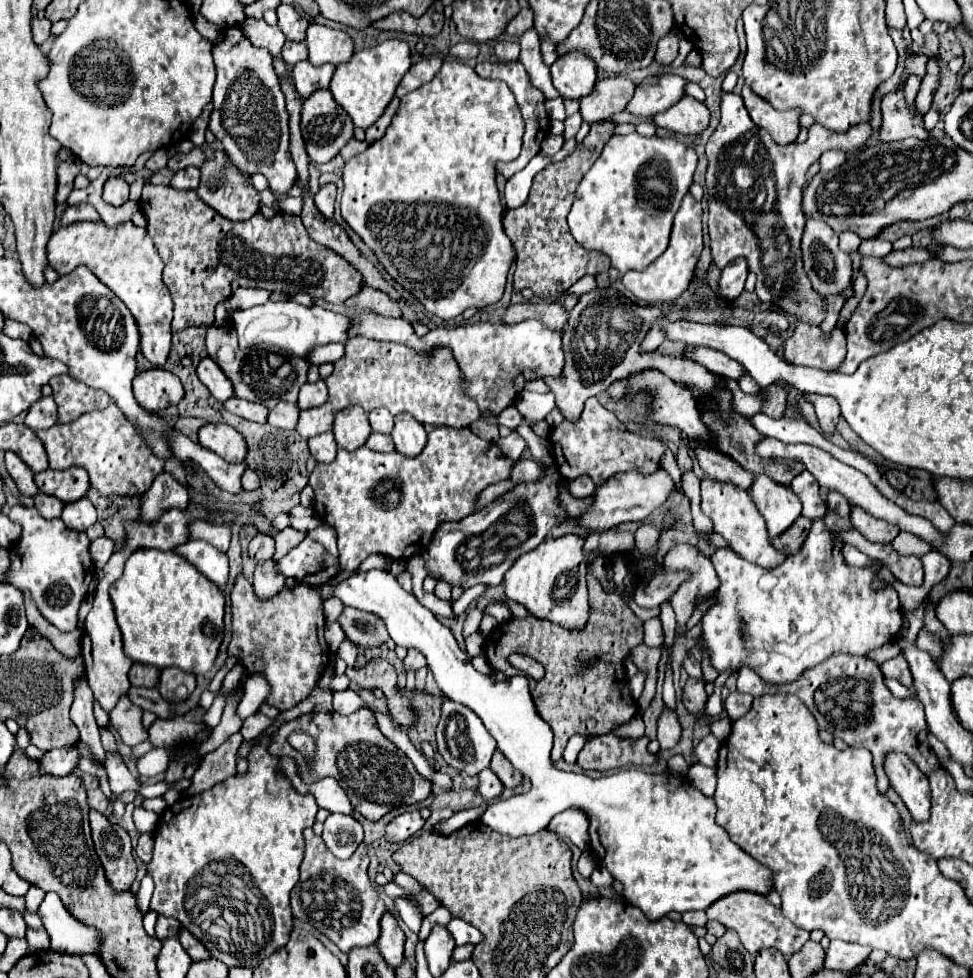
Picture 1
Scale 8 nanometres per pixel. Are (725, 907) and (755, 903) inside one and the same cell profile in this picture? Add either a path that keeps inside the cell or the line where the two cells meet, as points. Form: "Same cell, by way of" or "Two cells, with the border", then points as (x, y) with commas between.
Same cell, by way of (738, 913)

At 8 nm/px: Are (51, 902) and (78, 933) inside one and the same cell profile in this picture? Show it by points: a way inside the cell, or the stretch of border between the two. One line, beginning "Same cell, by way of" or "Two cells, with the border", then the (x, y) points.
Same cell, by way of (57, 922)

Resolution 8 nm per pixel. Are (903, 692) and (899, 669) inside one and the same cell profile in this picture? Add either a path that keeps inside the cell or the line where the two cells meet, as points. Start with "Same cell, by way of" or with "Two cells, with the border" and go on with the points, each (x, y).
Two cells, with the border (885, 679), (896, 678), (898, 682), (901, 682), (902, 684), (904, 684), (904, 686), (907, 686), (909, 689), (912, 690)

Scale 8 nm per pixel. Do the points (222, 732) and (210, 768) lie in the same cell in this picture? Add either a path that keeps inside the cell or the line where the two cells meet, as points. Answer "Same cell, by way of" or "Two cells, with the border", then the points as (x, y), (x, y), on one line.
Two cells, with the border (203, 758), (206, 754), (214, 752), (216, 748), (224, 744), (232, 734), (241, 731)

